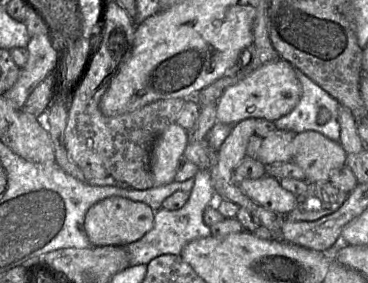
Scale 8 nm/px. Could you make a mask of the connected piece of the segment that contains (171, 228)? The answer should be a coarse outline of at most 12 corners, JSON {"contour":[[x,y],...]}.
{"contour":[[209,169],[193,177],[178,210],[159,208],[154,225],[126,245],[130,266],[180,255],[212,236],[203,214],[215,202]]}

